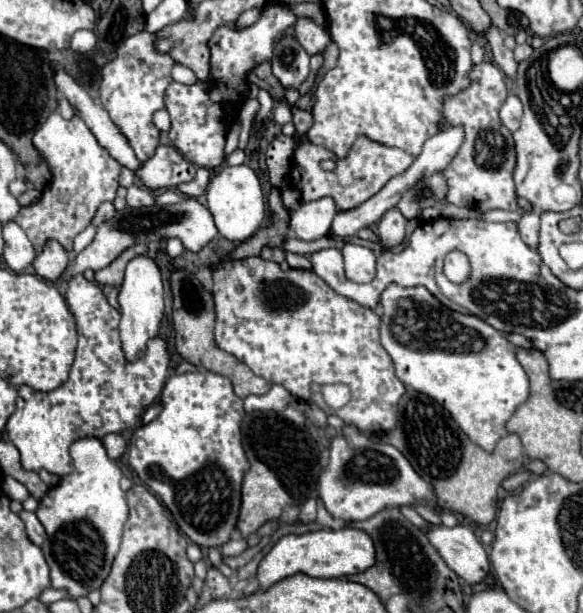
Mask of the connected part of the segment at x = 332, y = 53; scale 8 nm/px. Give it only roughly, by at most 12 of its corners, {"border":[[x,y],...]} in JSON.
{"border":[[332,41],[324,51],[324,65],[318,75],[322,77],[338,61],[338,45]]}

